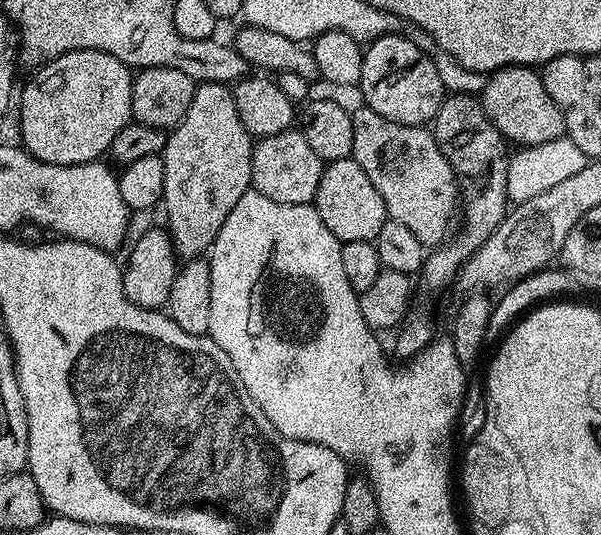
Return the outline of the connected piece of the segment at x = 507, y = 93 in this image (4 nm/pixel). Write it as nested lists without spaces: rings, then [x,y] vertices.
[[[505,65],[489,74],[480,94],[482,109],[492,119],[507,142],[515,146],[549,145],[566,136],[564,115],[558,104],[548,95],[541,76],[525,65]]]

